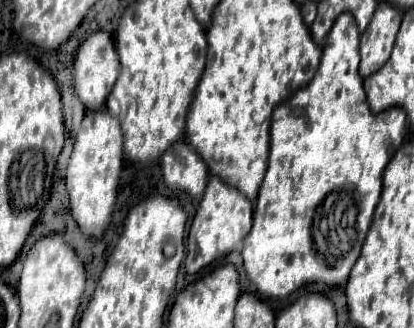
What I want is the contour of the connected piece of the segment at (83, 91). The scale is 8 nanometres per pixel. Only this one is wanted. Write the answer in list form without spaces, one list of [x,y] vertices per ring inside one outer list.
[[[104,29],[94,31],[78,47],[76,57],[74,57],[74,67],[72,67],[74,89],[76,89],[78,99],[84,103],[84,107],[88,107],[88,109],[100,109],[106,103],[106,97],[112,91],[112,85],[114,85],[114,81],[118,77],[118,71],[120,71],[120,63],[118,63],[118,53],[114,49],[112,35],[108,31],[104,31]]]

